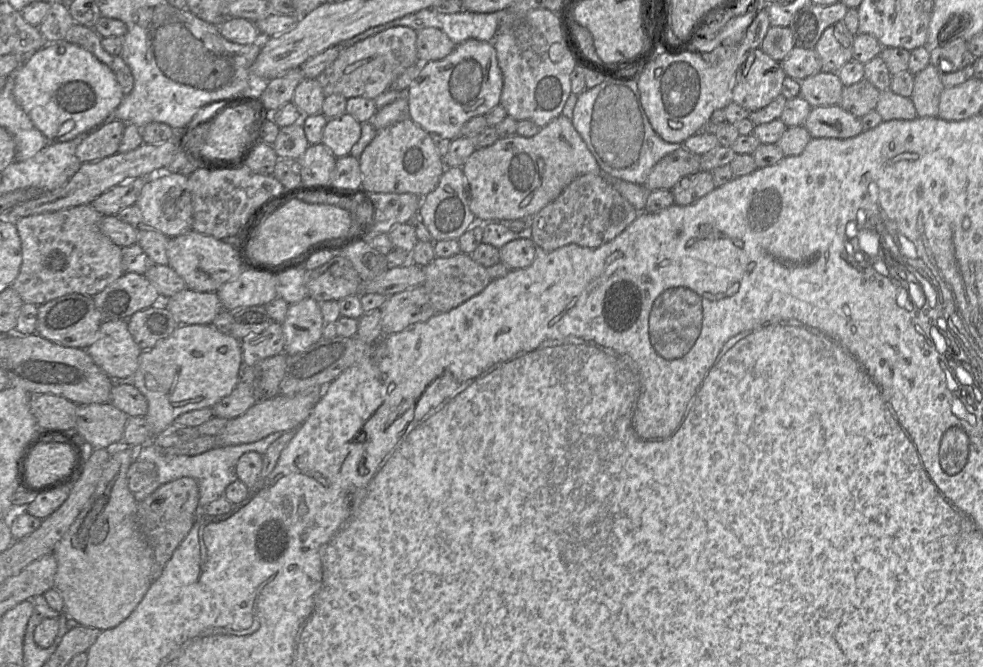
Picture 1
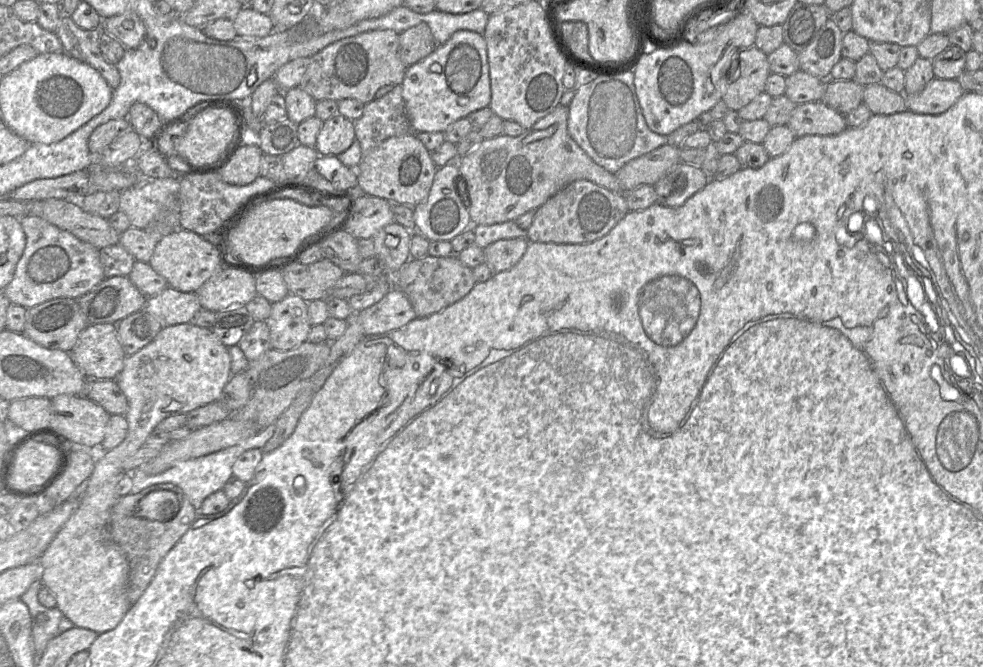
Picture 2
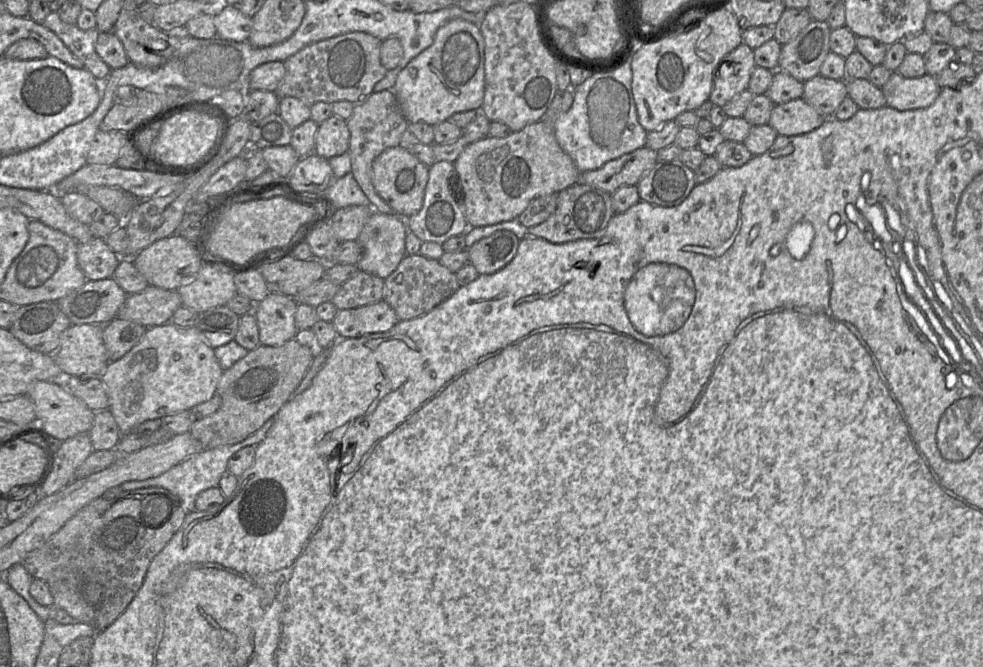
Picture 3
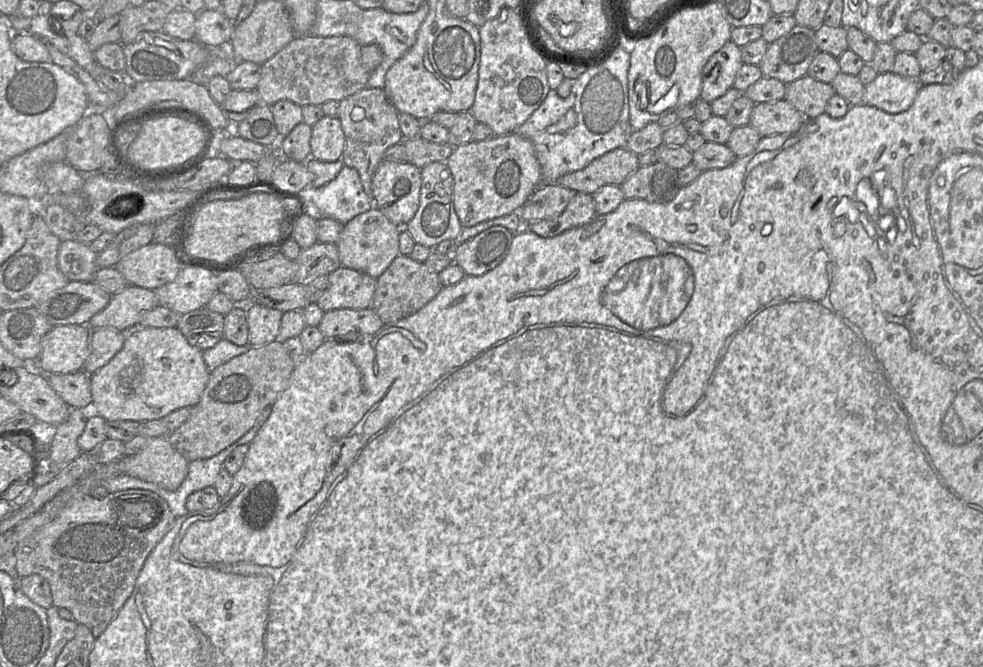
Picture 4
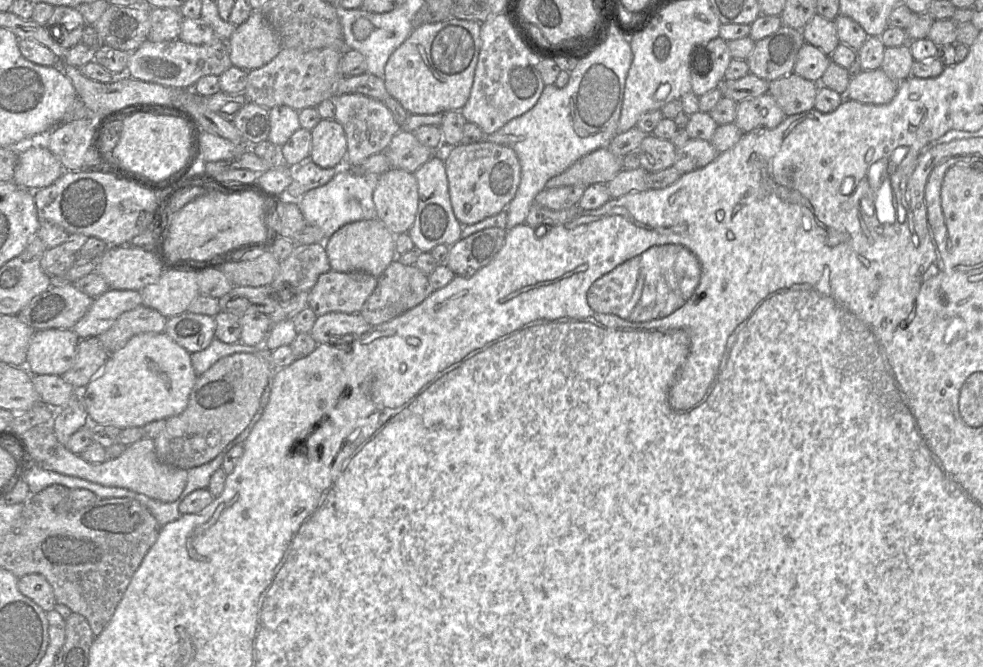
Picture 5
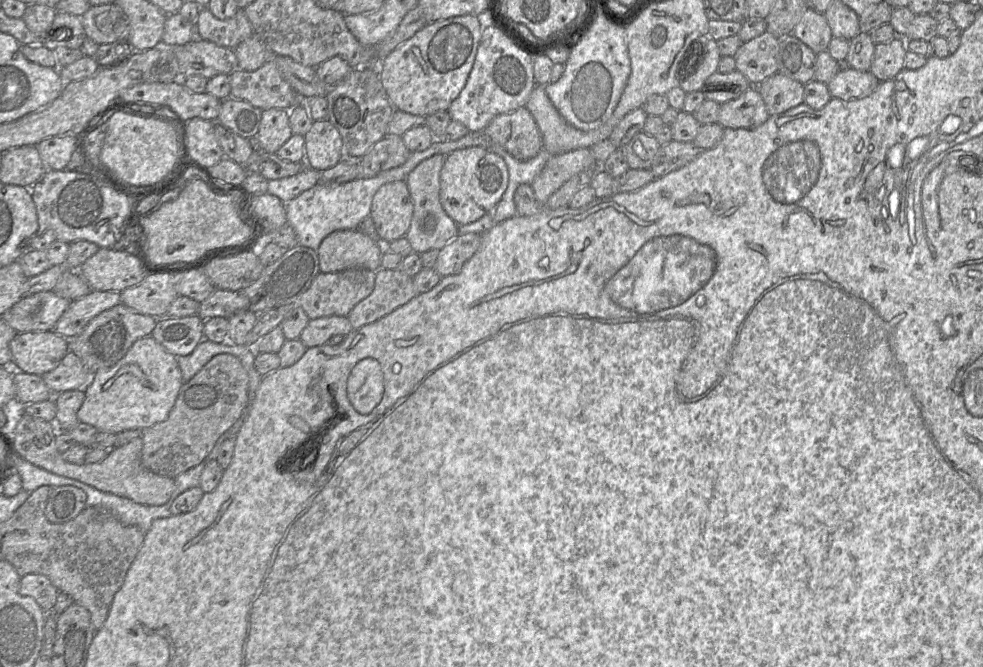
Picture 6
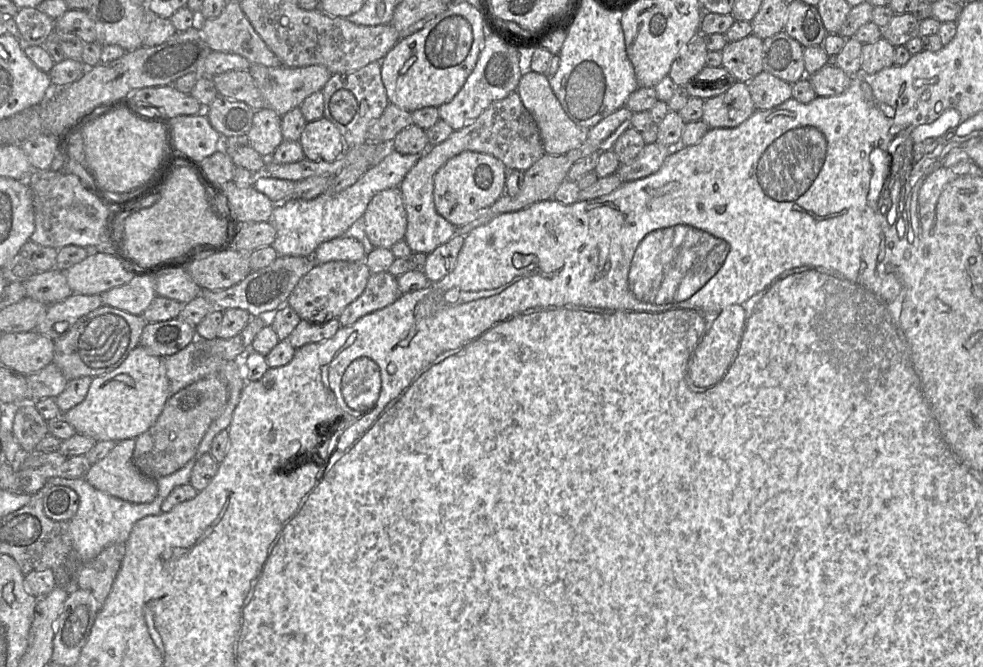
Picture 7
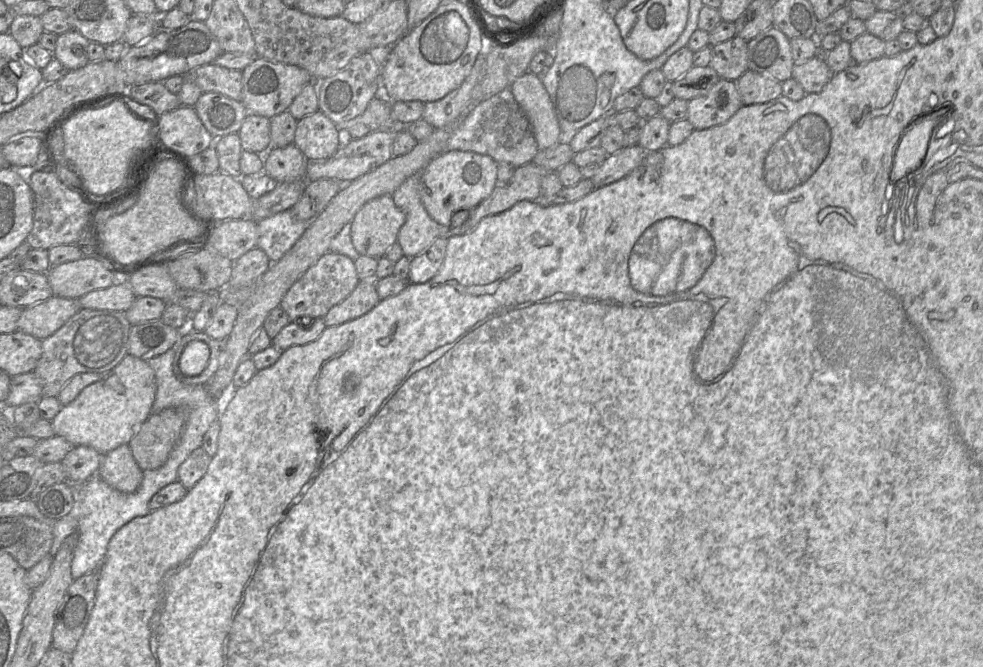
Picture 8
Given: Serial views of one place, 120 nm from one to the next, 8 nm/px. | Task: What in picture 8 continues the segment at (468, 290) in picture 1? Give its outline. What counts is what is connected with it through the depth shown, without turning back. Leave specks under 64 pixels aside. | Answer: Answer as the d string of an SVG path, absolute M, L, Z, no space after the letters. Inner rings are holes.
M375 279L360 280L352 293L324 316L326 327L336 326L368 313L380 301Z

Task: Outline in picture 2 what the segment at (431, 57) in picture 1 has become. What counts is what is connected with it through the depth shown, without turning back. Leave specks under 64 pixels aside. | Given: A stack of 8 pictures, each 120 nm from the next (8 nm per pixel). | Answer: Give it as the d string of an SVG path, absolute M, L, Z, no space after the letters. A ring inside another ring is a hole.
M421 23L399 34L399 56L409 67L431 54L437 44L428 25Z

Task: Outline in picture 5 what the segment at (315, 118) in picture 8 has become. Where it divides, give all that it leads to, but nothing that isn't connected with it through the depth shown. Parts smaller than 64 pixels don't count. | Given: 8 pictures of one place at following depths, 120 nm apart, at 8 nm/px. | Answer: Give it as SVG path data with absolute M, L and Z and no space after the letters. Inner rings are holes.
M320 119L311 130L311 137L311 161L322 168L341 168L346 165L346 135L336 119Z

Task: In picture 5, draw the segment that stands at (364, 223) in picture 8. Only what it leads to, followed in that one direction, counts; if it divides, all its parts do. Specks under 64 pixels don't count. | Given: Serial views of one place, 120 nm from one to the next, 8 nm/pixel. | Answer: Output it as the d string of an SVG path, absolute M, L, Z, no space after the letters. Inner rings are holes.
M389 168L379 175L373 191L377 219L392 234L407 233L418 208L418 184L413 173Z

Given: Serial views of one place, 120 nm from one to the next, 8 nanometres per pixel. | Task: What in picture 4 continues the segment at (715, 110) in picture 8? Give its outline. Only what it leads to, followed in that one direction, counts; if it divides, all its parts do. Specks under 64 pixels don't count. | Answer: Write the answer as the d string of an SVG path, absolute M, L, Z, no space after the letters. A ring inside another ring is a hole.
M781 99L775 102L756 103L748 125L754 127L761 136L771 136L796 132L805 122L805 119L807 118L794 106L788 101Z

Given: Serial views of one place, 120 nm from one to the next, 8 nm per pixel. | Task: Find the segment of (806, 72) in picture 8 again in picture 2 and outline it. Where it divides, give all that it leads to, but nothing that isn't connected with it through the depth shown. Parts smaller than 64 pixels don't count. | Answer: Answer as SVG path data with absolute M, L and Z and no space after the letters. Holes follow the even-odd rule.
M934 78L916 94L906 94L907 110L919 114L939 115L950 109L965 93L954 80Z

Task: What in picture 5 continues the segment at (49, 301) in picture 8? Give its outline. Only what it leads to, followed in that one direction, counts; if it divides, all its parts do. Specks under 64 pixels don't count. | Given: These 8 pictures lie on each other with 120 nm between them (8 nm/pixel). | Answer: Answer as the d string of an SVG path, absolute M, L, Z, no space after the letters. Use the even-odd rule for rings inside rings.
M109 289L93 298L90 308L72 330L81 340L92 336L98 337L108 330L122 313L140 305L140 291Z

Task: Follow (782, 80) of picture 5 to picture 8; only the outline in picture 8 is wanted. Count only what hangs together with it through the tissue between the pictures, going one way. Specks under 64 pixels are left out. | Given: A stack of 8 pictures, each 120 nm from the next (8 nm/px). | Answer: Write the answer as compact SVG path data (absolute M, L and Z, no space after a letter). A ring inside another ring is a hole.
M752 70L744 72L735 85L743 105L766 103L782 95L781 82Z

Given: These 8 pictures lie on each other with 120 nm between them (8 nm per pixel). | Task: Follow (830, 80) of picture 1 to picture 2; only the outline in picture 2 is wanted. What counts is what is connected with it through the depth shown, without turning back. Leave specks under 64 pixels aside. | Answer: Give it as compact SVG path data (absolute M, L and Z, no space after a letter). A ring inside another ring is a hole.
M798 70L786 77L785 96L796 104L821 101L825 80Z

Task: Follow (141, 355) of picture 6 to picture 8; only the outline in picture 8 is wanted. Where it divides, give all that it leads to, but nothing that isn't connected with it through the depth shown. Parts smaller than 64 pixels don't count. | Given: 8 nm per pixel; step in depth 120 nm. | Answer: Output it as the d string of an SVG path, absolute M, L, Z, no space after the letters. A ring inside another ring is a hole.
M126 354L101 379L86 386L70 403L62 405L51 420L55 435L62 436L74 446L85 445L101 454L128 444L139 426L151 415L156 396L156 378L148 362Z

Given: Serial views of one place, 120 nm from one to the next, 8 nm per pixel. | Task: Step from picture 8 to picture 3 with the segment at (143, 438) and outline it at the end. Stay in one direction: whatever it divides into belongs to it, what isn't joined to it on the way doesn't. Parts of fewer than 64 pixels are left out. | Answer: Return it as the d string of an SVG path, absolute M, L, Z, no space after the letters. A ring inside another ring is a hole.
M295 339L280 346L260 345L223 370L216 393L221 397L220 408L213 414L197 418L189 432L199 440L204 450L232 445L257 431L292 397L308 368L317 348L310 348Z

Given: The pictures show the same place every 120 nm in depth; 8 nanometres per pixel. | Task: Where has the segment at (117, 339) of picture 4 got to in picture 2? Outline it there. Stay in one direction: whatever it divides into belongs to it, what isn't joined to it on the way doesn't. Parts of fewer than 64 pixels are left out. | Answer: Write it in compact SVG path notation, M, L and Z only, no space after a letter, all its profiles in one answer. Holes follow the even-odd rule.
M144 308L120 320L116 323L116 331L125 355L130 356L149 344L163 327Z

